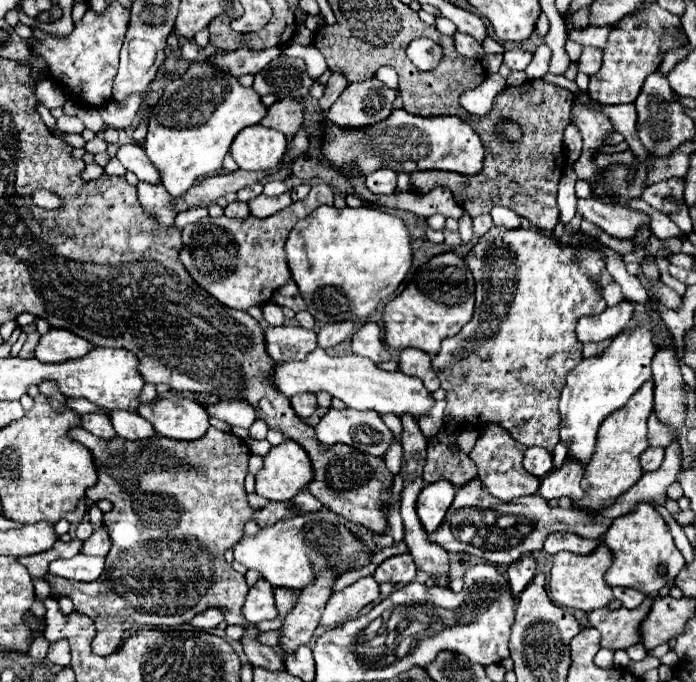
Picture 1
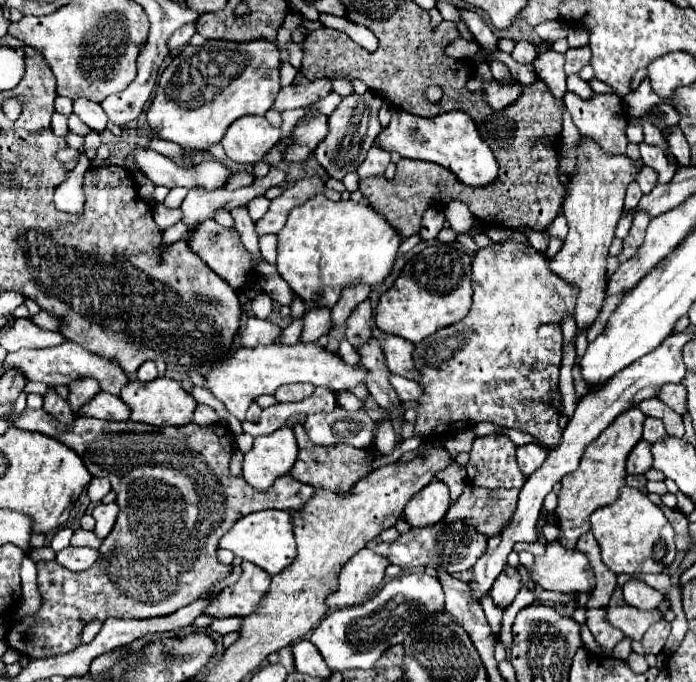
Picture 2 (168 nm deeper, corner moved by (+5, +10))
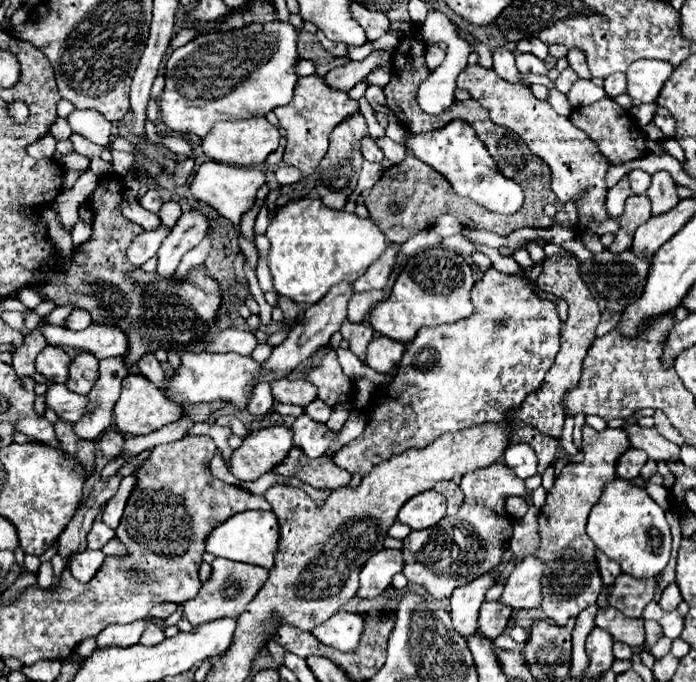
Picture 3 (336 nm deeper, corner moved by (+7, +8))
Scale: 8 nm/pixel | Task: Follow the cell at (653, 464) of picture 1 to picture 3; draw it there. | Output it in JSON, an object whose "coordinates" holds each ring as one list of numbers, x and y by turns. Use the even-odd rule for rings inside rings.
{"coordinates":[[629,448,619,460,617,460,617,476,631,480,639,476,639,470,643,468,643,464,647,462,645,452,637,450,637,448]]}

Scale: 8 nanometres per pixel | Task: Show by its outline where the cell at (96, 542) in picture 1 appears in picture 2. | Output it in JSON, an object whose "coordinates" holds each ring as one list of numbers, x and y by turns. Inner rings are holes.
{"coordinates":[[111,502,111,504,99,504,95,510,93,510,93,518,95,518,95,534,99,538,105,538,113,524,115,524,115,518,117,518,117,502]]}

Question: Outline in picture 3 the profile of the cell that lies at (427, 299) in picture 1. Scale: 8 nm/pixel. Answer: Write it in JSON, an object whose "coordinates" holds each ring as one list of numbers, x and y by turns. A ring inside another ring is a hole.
{"coordinates":[[441,246,429,248,405,262,389,298,373,308,373,312,369,314,369,322,381,336,409,344,423,326,451,324,471,316,473,304,469,292,473,284,473,270,461,254,455,254]]}

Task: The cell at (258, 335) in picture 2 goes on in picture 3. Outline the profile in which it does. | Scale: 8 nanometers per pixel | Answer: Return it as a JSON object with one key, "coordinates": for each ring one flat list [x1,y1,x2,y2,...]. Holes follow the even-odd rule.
{"coordinates":[[229,328,219,332,207,346,207,352,237,352,237,354,251,354,257,346,257,338,253,332]]}

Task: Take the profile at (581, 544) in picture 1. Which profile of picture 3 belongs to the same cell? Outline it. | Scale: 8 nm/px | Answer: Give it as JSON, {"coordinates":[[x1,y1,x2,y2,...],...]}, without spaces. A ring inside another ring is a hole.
{"coordinates":[[597,550,597,566,599,566,599,574,605,586,611,586,615,578,621,574,621,568,613,560,609,560,601,550]]}

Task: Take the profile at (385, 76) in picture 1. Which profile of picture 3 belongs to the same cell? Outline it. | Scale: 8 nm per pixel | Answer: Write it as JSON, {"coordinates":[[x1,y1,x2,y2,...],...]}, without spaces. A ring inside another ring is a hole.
{"coordinates":[[383,136,383,138,377,138,375,142,379,144,379,148,383,148,385,158,387,158,387,160,391,160,394,165,401,163,401,160,405,158,405,146,395,144,391,138]]}

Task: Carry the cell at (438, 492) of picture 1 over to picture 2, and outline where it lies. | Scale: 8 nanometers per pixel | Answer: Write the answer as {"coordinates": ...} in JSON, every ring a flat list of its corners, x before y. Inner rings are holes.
{"coordinates":[[433,480,419,494,415,494,403,512,403,518,411,526,429,526,441,522,449,510,449,490,443,482]]}

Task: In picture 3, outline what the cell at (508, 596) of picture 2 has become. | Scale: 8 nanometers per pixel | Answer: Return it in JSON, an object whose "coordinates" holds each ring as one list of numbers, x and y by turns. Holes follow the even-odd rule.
{"coordinates":[[483,602,479,612,479,632,489,640,495,640,505,632,507,622,511,618,511,608,505,608,501,602]]}

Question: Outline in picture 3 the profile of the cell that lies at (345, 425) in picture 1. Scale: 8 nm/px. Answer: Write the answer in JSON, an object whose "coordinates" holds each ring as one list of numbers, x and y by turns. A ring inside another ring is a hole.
{"coordinates":[[301,414,295,420,293,430,295,430,295,438,293,438,295,446,299,446,309,458,323,456,329,450,331,442,339,436,339,432,329,430,327,424,315,422,305,414]]}

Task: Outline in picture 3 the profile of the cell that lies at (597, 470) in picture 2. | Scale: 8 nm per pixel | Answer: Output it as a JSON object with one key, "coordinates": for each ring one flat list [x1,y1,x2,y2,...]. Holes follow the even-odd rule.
{"coordinates":[[583,426,583,462,565,466,557,476,551,492,547,494,545,506,539,510,539,536,541,548,537,550,537,558,547,564,543,576,543,604,547,618,565,626,569,618,575,618,581,610,597,602,599,592,603,590,601,576,597,574,595,562,595,544,589,540,585,532,585,522,591,508,601,498,605,484,617,480,615,468,617,458,629,448,629,438,623,428,605,428,603,432,595,432,593,428]]}

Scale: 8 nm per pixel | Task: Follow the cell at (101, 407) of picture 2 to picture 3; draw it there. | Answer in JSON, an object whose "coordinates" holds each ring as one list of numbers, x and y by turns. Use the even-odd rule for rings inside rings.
{"coordinates":[[53,384,47,394,47,406,57,412,59,418,67,422,77,422,81,416,85,416,85,400,87,396,79,396,71,392,65,384]]}

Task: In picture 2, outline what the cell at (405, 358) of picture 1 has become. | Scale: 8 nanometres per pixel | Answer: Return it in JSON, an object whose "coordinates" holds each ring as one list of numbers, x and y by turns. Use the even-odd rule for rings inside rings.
{"coordinates":[[395,335,385,336,383,346,381,346,383,354,385,354,385,362,391,374,399,374,403,378,415,380,419,376,419,372,415,370,415,362,413,362,413,344,403,340,403,338]]}

